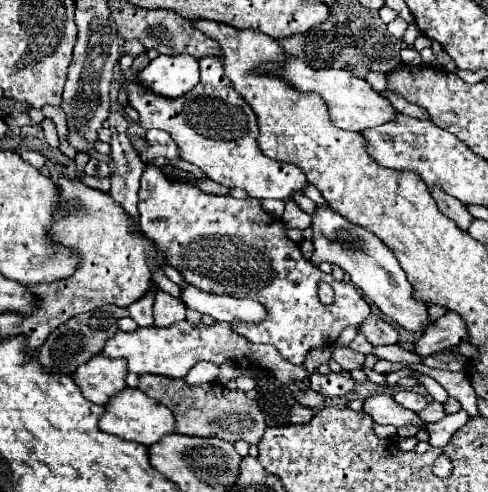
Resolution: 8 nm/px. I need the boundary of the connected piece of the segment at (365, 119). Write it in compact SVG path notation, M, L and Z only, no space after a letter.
M286 53L284 61L264 63L258 67L258 73L260 75L276 75L276 77L284 79L290 87L294 87L298 93L320 95L328 107L330 121L336 127L346 129L346 131L360 133L366 127L374 127L374 125L382 125L386 121L392 121L392 117L396 115L396 111L392 109L392 105L386 97L376 93L364 79L358 79L348 69L314 69L314 67L306 65L306 61Z

